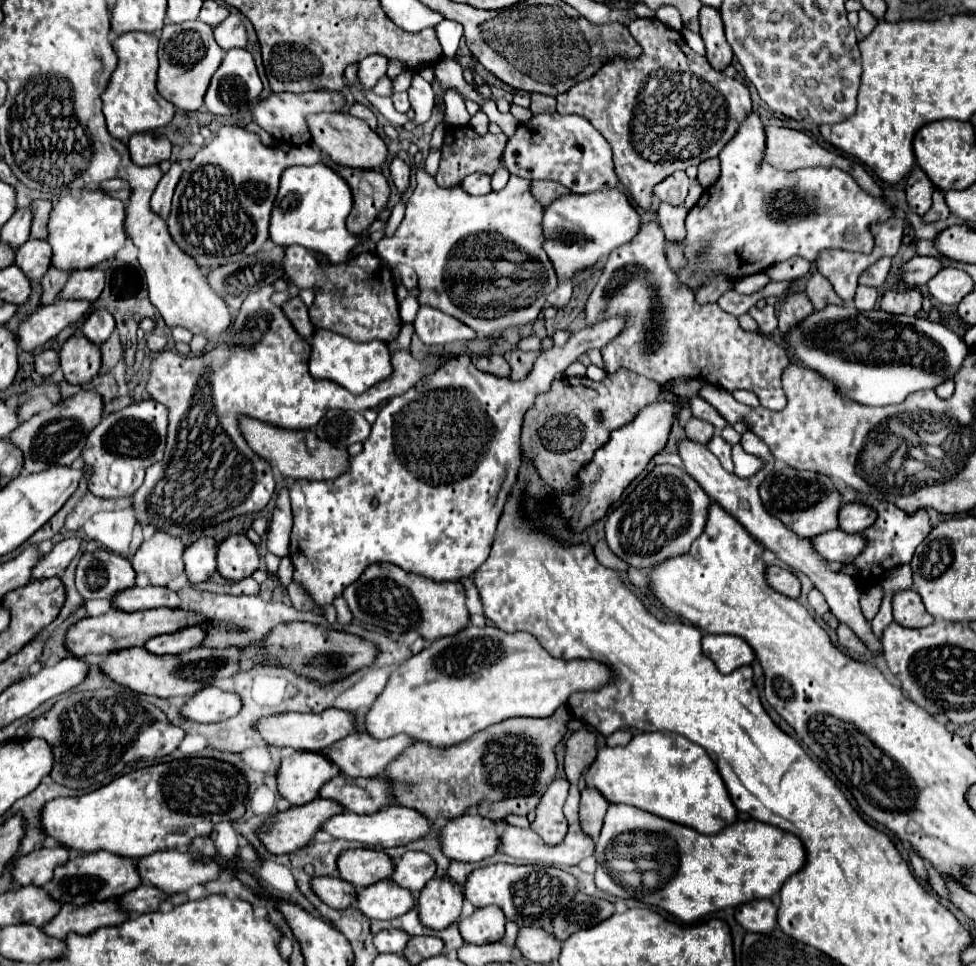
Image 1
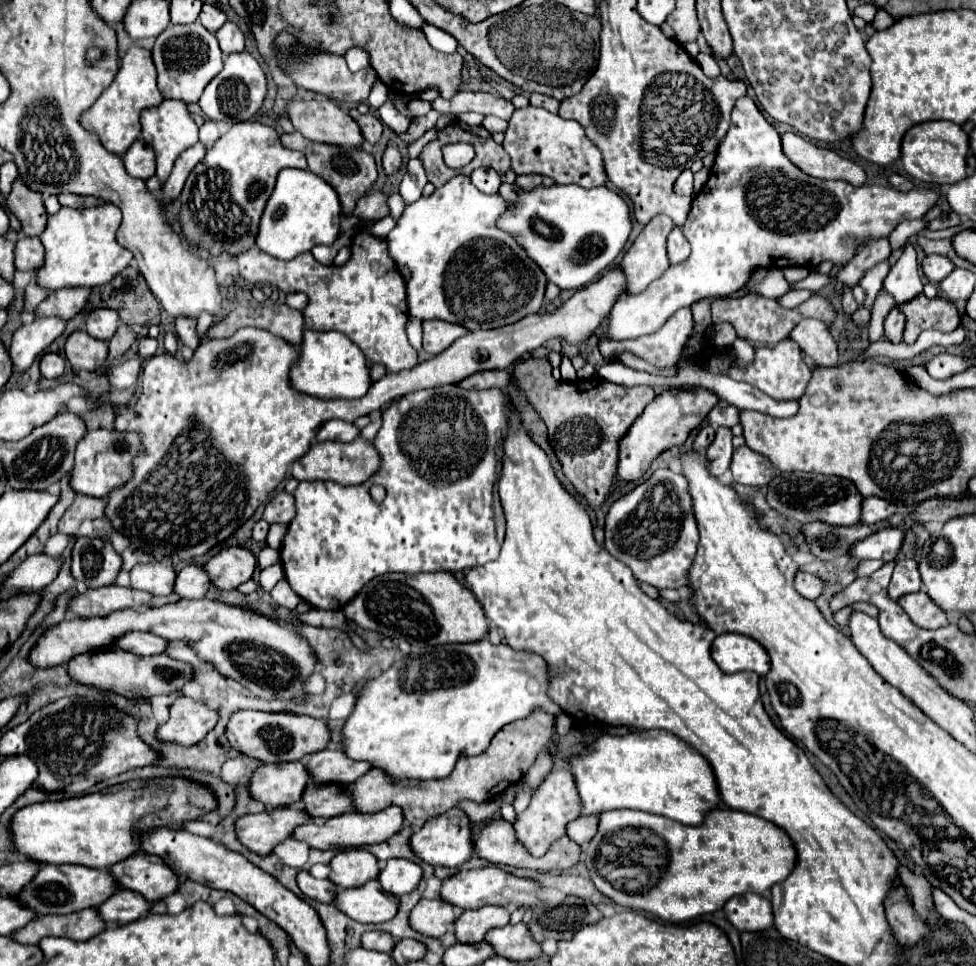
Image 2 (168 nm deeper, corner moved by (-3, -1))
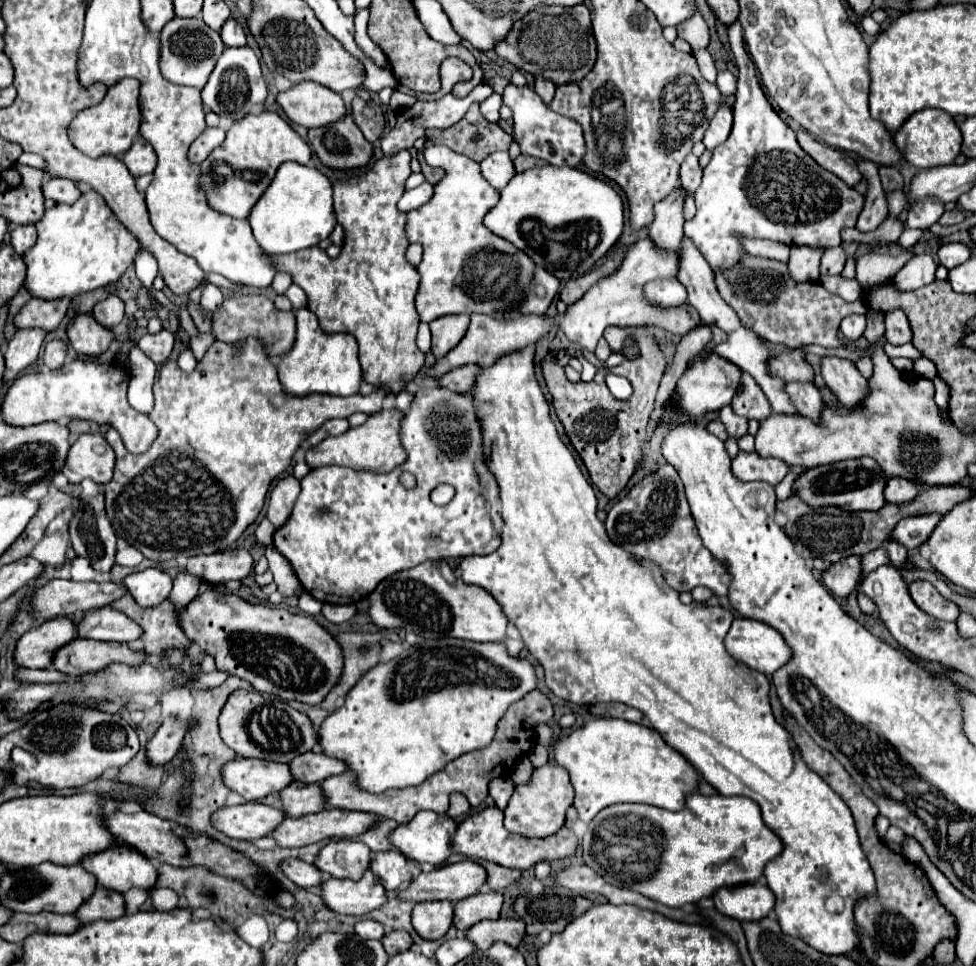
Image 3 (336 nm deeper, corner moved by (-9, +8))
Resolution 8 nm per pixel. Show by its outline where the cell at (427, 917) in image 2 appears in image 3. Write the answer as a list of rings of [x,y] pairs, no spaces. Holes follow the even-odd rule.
[[[427,901],[413,907],[413,927],[423,939],[441,939],[453,921],[451,901]]]

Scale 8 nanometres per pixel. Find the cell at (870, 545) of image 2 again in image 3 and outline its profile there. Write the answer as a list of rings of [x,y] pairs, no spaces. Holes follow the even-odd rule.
[[[919,515],[919,517],[901,519],[895,531],[891,531],[891,541],[903,543],[903,547],[907,549],[915,549],[929,539],[937,521],[939,521],[939,515]]]

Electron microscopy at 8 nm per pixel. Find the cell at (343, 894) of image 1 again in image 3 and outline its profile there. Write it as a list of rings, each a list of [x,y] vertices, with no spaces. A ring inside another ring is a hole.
[[[285,859],[281,863],[281,869],[299,887],[309,889],[309,887],[319,887],[323,883],[323,873],[315,865],[309,865],[301,859]]]

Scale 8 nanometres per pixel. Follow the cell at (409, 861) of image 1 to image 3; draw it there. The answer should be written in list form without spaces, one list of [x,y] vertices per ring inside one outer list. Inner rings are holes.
[[[399,851],[377,853],[371,861],[371,871],[377,875],[377,879],[383,883],[383,887],[387,891],[403,889],[413,879],[413,875],[407,867],[407,857]]]

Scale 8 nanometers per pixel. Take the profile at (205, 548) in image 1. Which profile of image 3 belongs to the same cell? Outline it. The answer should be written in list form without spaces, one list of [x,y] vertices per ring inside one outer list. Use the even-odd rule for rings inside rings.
[[[179,573],[173,581],[173,591],[171,591],[171,599],[175,603],[175,607],[185,607],[187,603],[191,603],[201,587],[201,579],[197,575],[191,573]]]

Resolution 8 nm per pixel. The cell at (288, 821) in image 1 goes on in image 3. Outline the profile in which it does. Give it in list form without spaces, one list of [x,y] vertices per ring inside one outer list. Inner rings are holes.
[[[243,803],[237,807],[223,807],[213,813],[213,825],[227,837],[253,841],[271,835],[271,831],[285,819],[283,809],[263,803]]]

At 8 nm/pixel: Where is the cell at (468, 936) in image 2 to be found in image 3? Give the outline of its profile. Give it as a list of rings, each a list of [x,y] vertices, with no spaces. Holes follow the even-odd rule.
[[[477,893],[467,899],[461,899],[455,903],[455,917],[453,925],[457,931],[467,931],[475,923],[483,919],[497,919],[503,907],[503,895],[501,893]]]

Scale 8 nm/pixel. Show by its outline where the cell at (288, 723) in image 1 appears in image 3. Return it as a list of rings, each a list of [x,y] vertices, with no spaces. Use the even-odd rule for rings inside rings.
[[[233,691],[227,699],[221,715],[219,715],[219,733],[221,739],[235,749],[239,757],[257,757],[265,761],[291,763],[295,755],[311,751],[319,745],[319,735],[311,723],[311,719],[289,707],[281,699],[265,699],[257,691]]]

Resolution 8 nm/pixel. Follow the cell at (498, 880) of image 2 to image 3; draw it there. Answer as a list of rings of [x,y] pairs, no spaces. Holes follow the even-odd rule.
[[[461,861],[431,871],[421,871],[401,893],[401,899],[411,903],[449,899],[457,903],[479,893],[487,883],[487,871],[475,861]]]

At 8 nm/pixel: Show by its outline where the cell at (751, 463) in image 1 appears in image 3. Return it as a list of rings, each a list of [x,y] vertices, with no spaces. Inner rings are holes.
[[[739,451],[731,469],[741,481],[765,481],[769,485],[777,485],[787,475],[787,465],[783,461],[775,457],[761,457],[755,451]]]

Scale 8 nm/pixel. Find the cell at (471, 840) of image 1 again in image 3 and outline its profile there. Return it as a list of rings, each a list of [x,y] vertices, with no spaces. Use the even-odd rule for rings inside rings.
[[[421,811],[409,823],[391,833],[391,843],[409,859],[429,865],[441,865],[453,851],[455,819],[435,811]]]

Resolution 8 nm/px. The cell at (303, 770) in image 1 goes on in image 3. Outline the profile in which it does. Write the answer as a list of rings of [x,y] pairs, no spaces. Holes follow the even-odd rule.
[[[233,759],[223,767],[223,781],[245,801],[259,801],[291,785],[291,773],[283,763],[263,759]]]

